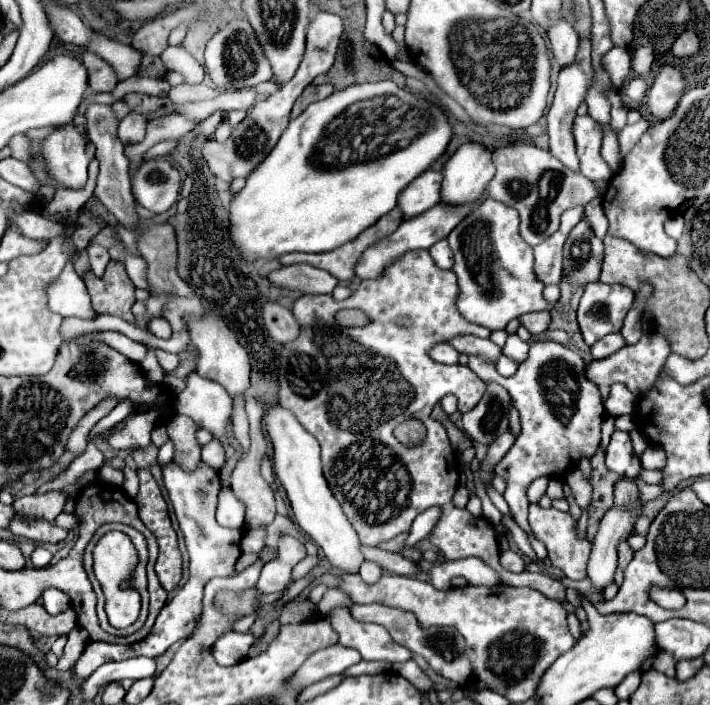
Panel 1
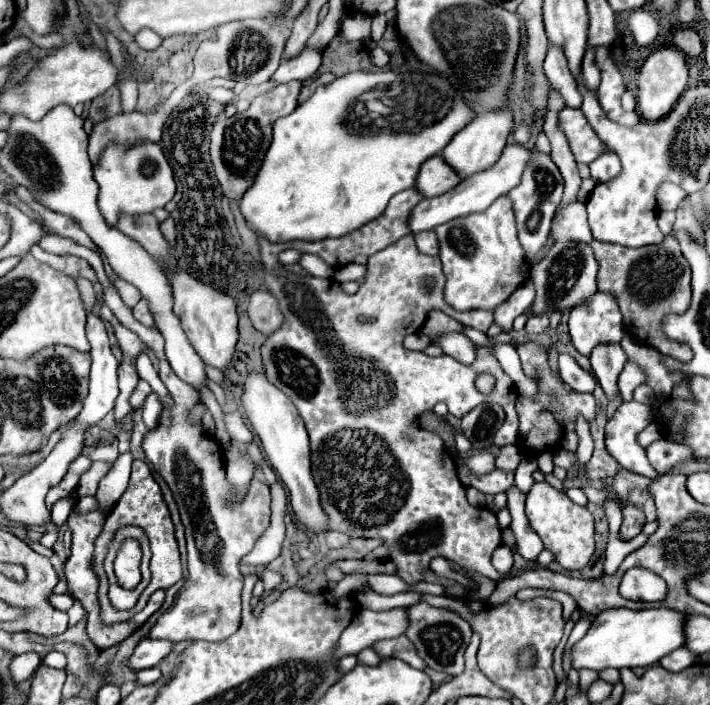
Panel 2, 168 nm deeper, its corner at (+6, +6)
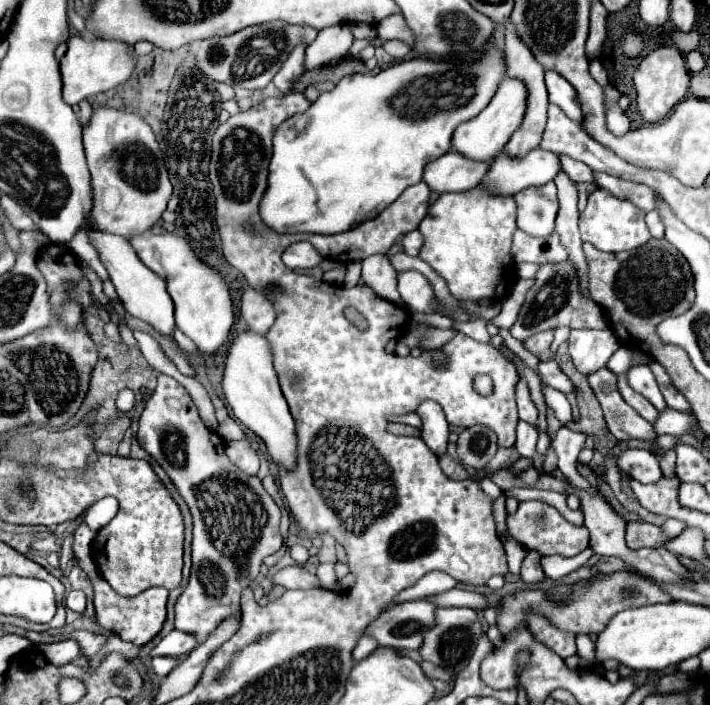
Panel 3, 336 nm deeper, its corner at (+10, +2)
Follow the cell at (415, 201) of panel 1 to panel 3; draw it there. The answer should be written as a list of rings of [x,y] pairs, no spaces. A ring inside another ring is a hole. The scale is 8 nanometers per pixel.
[[[447,152],[425,166],[423,182],[437,194],[465,192],[479,184],[489,164],[491,162],[473,162],[457,152]]]

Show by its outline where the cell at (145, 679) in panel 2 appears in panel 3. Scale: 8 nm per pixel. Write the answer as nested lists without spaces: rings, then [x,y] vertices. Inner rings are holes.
[[[161,656],[161,658],[153,658],[153,662],[151,662],[151,672],[155,674],[155,676],[167,676],[171,670],[173,670],[173,666],[175,666],[175,658],[165,658],[165,656]]]

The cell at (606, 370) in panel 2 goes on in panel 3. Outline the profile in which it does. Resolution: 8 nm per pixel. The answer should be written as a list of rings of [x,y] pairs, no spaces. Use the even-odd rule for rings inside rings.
[[[607,366],[593,372],[589,376],[589,384],[603,408],[603,416],[607,420],[609,432],[617,440],[653,440],[657,434],[653,432],[653,426],[637,416],[629,404],[625,404],[623,396],[617,392],[617,374],[611,372]]]

